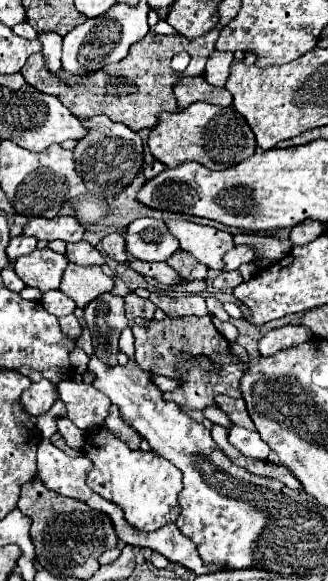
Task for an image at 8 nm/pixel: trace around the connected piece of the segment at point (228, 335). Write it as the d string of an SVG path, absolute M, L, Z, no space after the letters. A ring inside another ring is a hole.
M212 318L212 322L214 322L214 326L218 328L218 332L220 332L228 342L236 342L236 338L238 338L238 330L236 330L230 322L220 322L218 318Z

